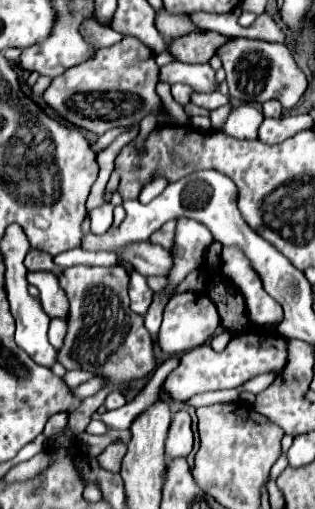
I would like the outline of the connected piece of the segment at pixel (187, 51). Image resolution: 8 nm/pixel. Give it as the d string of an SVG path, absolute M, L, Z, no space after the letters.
M200 31L200 33L188 33L178 39L172 39L168 43L170 55L174 59L184 63L206 63L220 45L224 45L228 37L212 33L212 31Z

